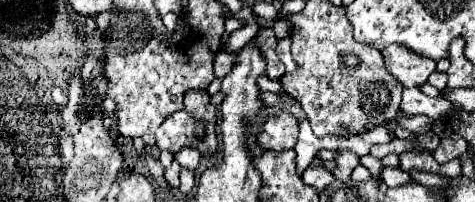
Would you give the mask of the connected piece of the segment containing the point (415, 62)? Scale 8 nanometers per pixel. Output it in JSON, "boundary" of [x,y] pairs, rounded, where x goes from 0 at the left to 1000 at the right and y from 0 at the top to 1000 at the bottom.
{"boundary":[[[829,223],[804,243],[804,282],[813,312],[813,342],[851,421],[851,431],[888,431],[901,381],[914,361],[918,312],[909,292],[867,272],[863,243]]]}

